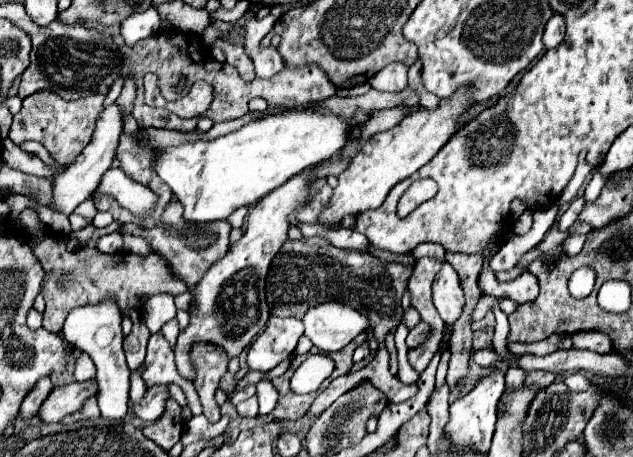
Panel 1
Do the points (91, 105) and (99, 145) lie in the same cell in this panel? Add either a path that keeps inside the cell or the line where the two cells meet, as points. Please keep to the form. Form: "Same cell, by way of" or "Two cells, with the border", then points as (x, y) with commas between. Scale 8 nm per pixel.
Two cells, with the border (65, 167), (72, 164), (78, 157), (78, 154), (90, 143), (96, 120), (104, 108)

